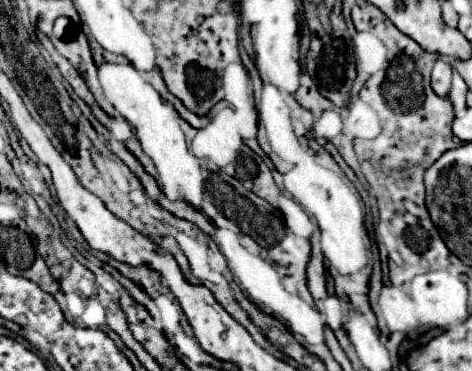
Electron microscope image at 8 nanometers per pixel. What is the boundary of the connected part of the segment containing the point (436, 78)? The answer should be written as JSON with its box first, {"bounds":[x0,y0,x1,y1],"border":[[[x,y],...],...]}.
{"bounds":[432,58,452,96],"border":[[[438,58],[432,70],[432,90],[438,96],[446,96],[450,90],[450,80],[452,80],[452,68],[442,58]]]}

